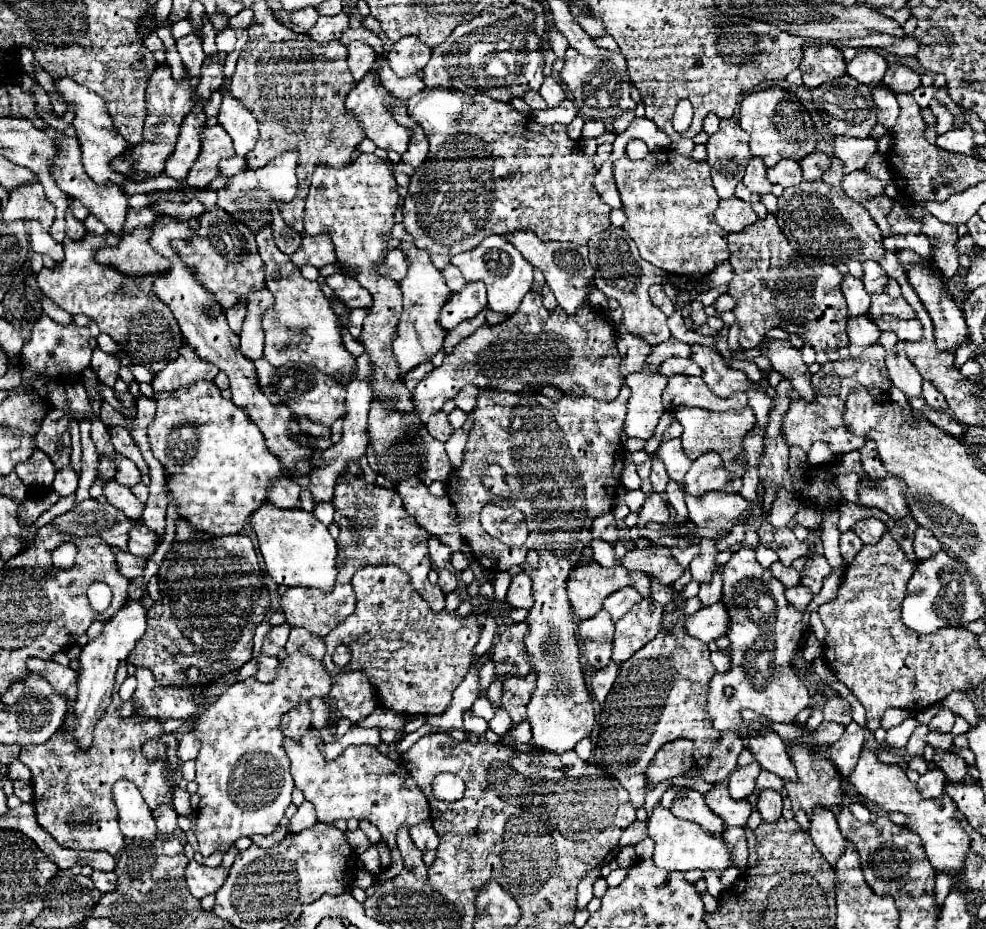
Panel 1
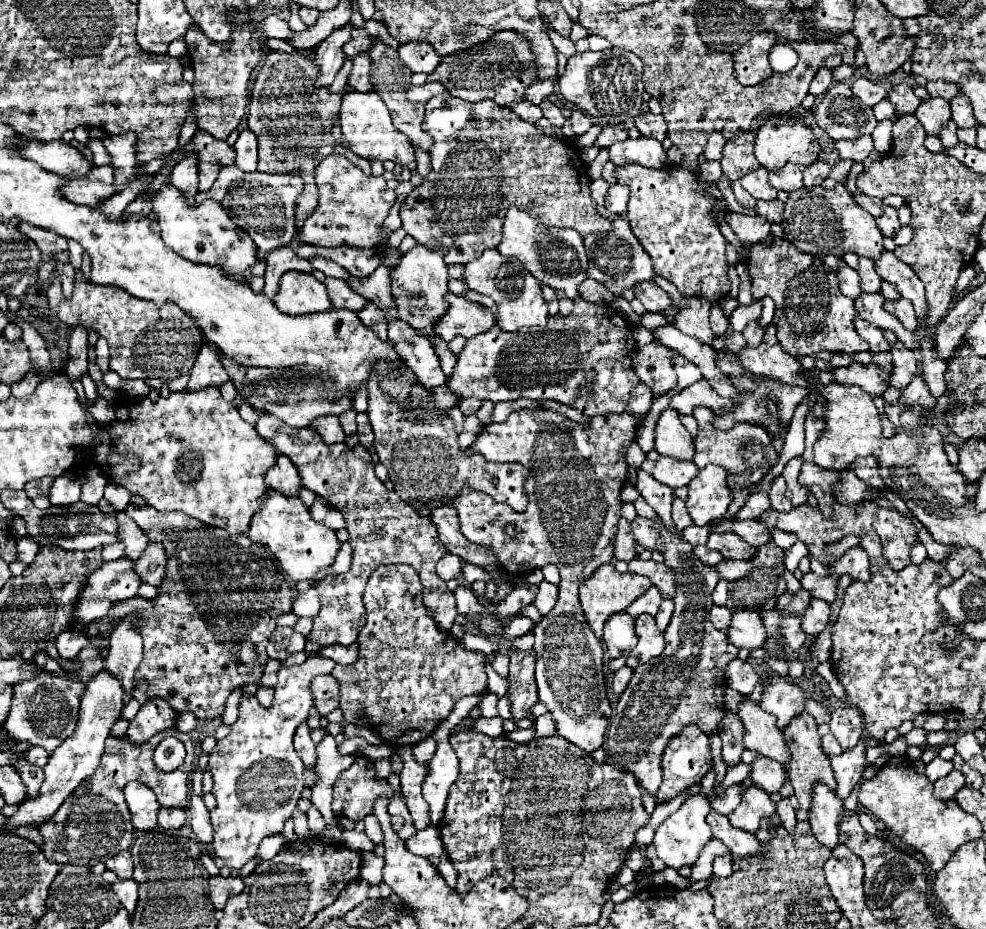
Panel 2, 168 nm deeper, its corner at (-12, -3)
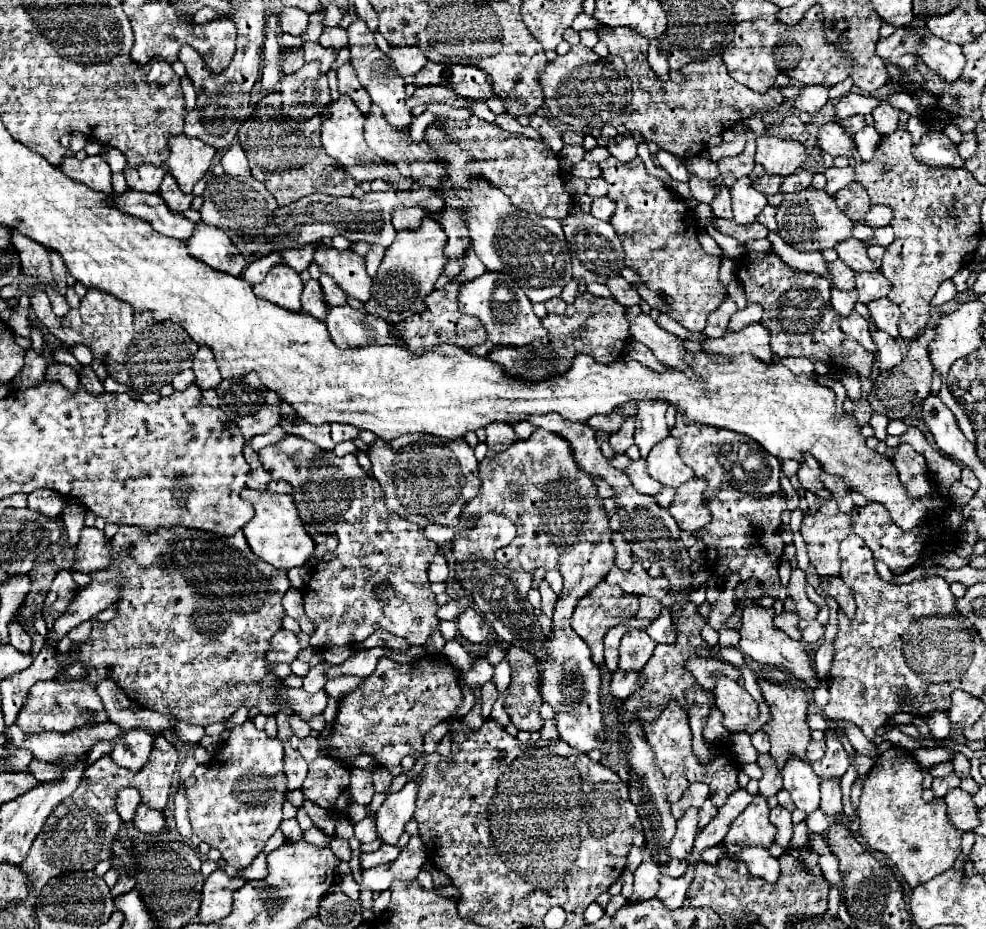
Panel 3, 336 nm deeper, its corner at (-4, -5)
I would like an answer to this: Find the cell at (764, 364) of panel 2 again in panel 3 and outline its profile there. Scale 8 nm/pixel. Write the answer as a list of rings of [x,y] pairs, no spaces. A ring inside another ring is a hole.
[[[757,322],[741,328],[739,332],[727,330],[721,338],[707,338],[703,344],[703,352],[709,354],[725,354],[725,356],[735,356],[735,354],[753,354],[765,364],[773,362],[773,352],[769,348],[769,332]]]

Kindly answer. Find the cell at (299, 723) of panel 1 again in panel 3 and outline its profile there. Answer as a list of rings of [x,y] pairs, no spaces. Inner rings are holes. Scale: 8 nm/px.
[[[289,744],[285,748],[285,760],[283,760],[285,776],[287,776],[287,792],[299,790],[305,776],[307,776],[307,762],[299,752],[295,752]]]

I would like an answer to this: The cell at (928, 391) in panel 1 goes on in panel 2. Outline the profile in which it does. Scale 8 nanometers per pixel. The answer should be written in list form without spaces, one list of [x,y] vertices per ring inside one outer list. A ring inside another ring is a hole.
[[[915,376],[911,380],[911,384],[907,384],[903,388],[899,402],[901,402],[901,406],[917,402],[917,404],[923,404],[927,408],[935,408],[935,404],[937,404],[937,400],[931,396],[931,392],[929,392],[929,388],[927,388],[927,384],[923,382],[921,376]]]

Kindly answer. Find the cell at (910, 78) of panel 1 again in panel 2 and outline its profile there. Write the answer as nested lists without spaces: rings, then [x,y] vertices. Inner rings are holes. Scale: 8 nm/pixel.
[[[905,82],[893,86],[893,90],[891,90],[891,94],[889,94],[889,100],[891,100],[893,106],[897,108],[897,116],[901,116],[901,114],[911,114],[911,112],[915,112],[917,106],[921,104],[921,100],[915,96],[913,88],[911,88],[909,84],[905,84]]]

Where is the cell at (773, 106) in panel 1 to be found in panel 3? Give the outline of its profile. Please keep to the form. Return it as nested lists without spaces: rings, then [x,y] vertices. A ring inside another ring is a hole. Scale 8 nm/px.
[[[775,136],[757,138],[755,162],[761,164],[769,174],[789,176],[807,160],[807,150],[801,142],[781,140]]]

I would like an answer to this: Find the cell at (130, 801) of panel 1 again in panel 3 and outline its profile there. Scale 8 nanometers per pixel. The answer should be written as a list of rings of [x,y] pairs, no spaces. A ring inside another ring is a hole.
[[[129,786],[129,788],[121,788],[121,792],[117,792],[115,802],[117,802],[117,812],[119,812],[121,820],[131,822],[135,816],[135,808],[141,802],[141,796],[139,796],[137,788]]]

